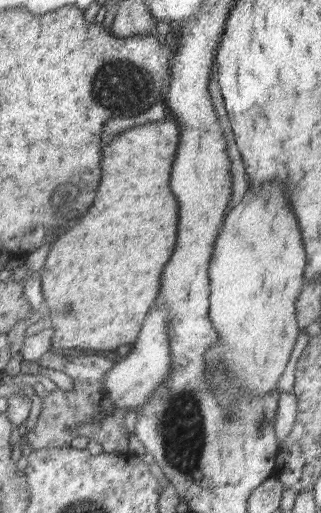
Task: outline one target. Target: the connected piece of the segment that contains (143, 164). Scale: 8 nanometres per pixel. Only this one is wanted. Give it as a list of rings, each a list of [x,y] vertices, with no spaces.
[[[174,118],[125,130],[103,148],[103,178],[89,212],[51,246],[41,268],[44,301],[51,308],[52,350],[103,351],[132,345],[152,308],[161,272],[177,240],[179,204],[169,188],[179,142]]]

